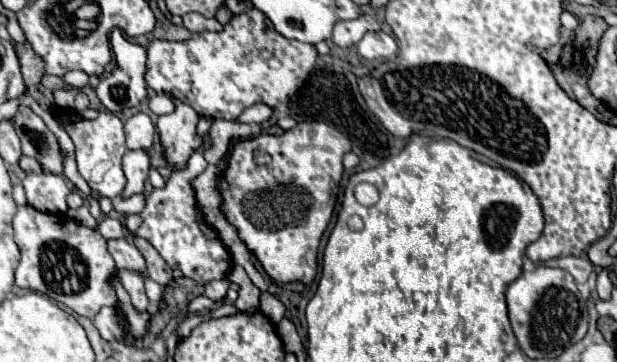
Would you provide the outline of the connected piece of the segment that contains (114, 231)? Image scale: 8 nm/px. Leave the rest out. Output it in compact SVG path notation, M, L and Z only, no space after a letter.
M107 217L103 223L99 223L99 233L105 239L117 239L117 237L125 237L125 227L117 219Z

